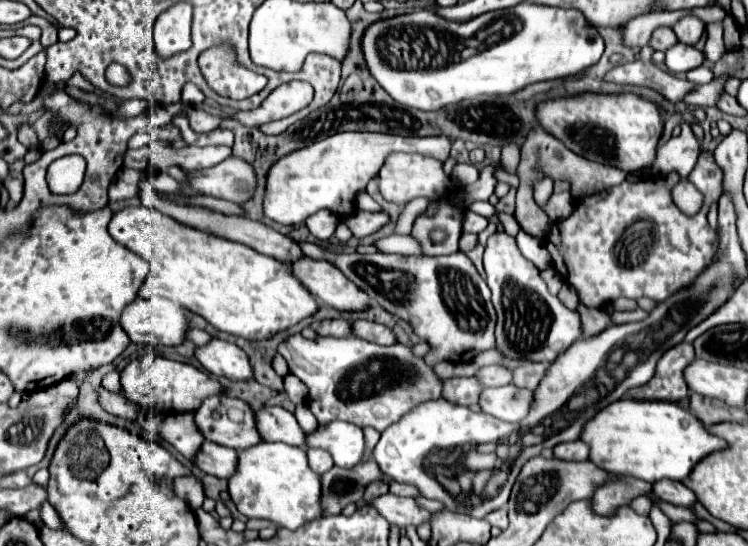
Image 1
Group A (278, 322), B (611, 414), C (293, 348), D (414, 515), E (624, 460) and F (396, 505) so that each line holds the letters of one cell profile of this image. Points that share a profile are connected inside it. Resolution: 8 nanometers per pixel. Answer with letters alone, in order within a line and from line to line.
A
B E
C
D F

